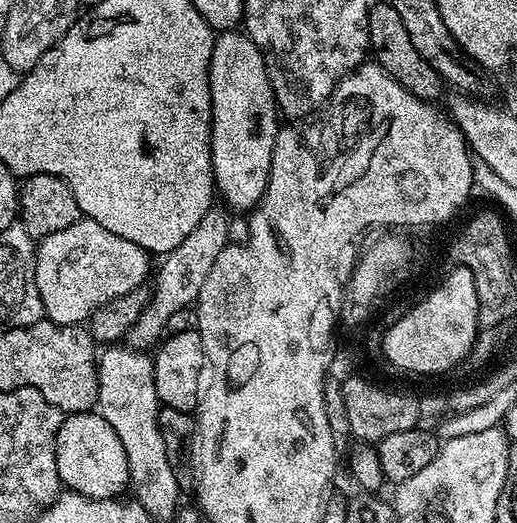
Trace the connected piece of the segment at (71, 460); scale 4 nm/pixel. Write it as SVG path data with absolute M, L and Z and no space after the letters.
M97 412L66 415L57 432L55 451L59 481L68 491L83 494L86 498L119 498L122 490L128 489L129 468L125 460L125 448L121 448L121 440L117 440L117 432L113 432L113 428L109 428L109 424Z

